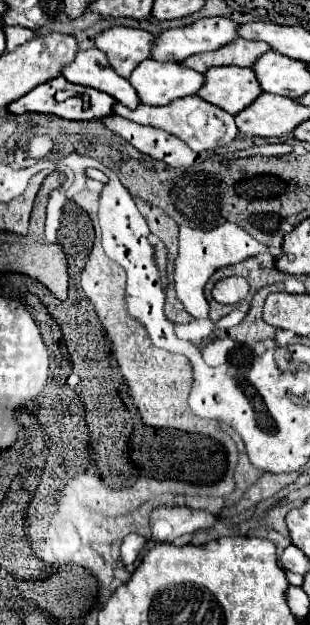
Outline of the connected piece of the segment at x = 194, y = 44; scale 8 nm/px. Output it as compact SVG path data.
M203 17L185 27L155 35L151 59L179 63L195 53L219 49L233 39L237 39L237 23L227 17Z

